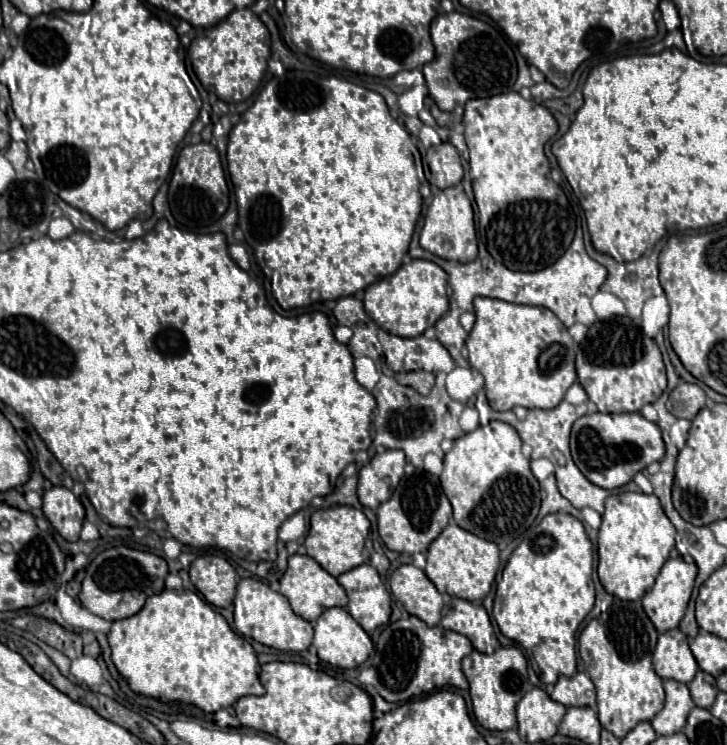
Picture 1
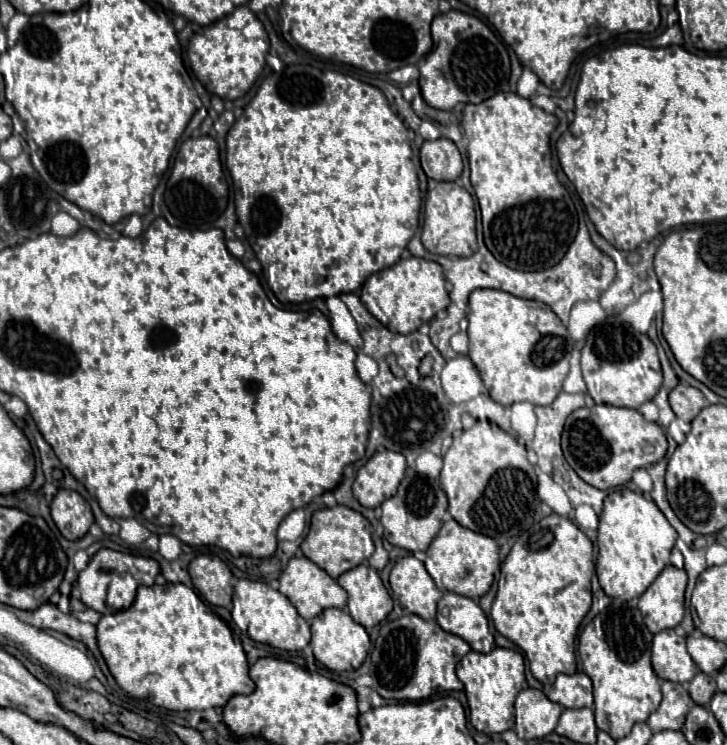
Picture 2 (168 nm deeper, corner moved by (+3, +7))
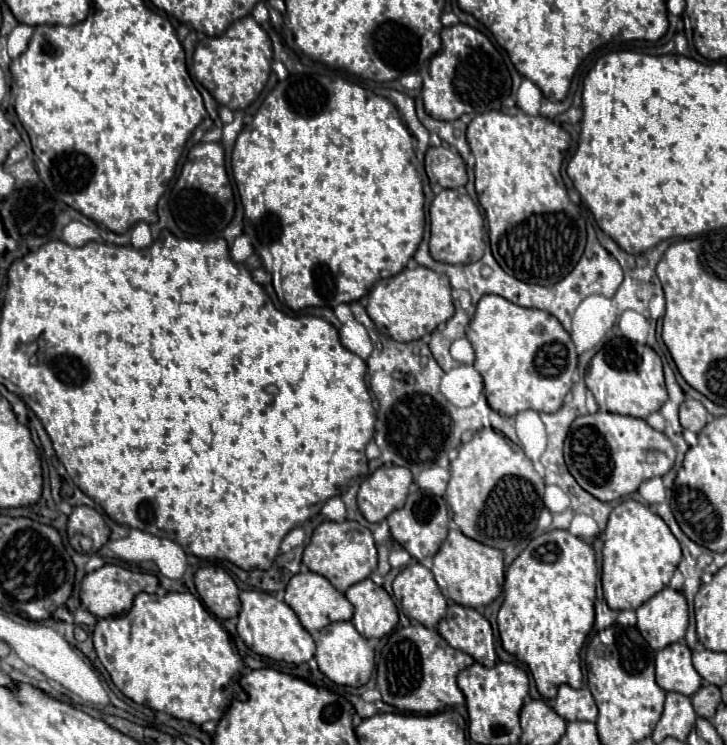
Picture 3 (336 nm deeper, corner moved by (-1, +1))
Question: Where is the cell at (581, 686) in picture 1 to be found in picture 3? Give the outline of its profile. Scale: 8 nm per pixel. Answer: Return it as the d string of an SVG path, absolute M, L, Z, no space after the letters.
M561 685L555 697L553 709L565 721L595 721L597 719L597 705L587 687L573 689L569 685Z

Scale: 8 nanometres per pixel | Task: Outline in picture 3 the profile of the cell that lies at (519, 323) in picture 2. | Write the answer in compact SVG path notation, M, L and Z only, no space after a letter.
M485 295L477 303L467 339L477 355L473 367L481 373L487 401L495 411L505 415L525 409L555 413L563 405L573 385L577 351L557 317L541 309L515 305L499 295Z

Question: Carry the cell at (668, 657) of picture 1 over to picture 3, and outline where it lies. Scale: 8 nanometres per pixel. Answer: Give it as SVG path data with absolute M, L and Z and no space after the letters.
M683 641L659 649L655 657L655 667L657 683L665 691L677 691L691 697L703 685L703 679L691 663L691 651Z

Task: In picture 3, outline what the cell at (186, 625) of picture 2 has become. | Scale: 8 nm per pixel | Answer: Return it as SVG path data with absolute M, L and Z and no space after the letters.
M139 593L133 601L133 607L125 615L97 621L93 645L99 661L111 675L111 681L125 697L155 711L169 713L177 719L197 725L211 719L219 721L235 699L247 699L247 693L239 683L245 673L243 659L237 655L223 625L191 593L165 593L163 597Z

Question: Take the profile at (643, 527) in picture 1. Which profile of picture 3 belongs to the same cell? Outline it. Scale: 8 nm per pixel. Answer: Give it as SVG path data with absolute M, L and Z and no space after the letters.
M623 501L617 505L607 521L603 543L603 593L611 609L637 609L649 597L665 589L681 561L679 541L669 533L669 527L657 513L639 501Z

